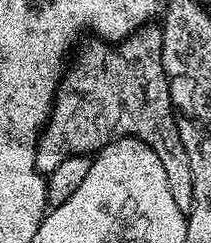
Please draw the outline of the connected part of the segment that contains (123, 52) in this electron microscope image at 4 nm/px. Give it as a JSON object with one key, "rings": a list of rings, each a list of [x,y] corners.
{"rings":[[[143,26],[119,44],[91,41],[75,51],[56,89],[52,114],[36,141],[36,166],[46,176],[54,160],[68,158],[71,154],[92,156],[116,138],[137,138],[158,153],[174,204],[178,204],[178,210],[186,216],[192,207],[190,166],[178,134],[172,98],[168,95],[168,77],[162,68],[160,26]]]}

